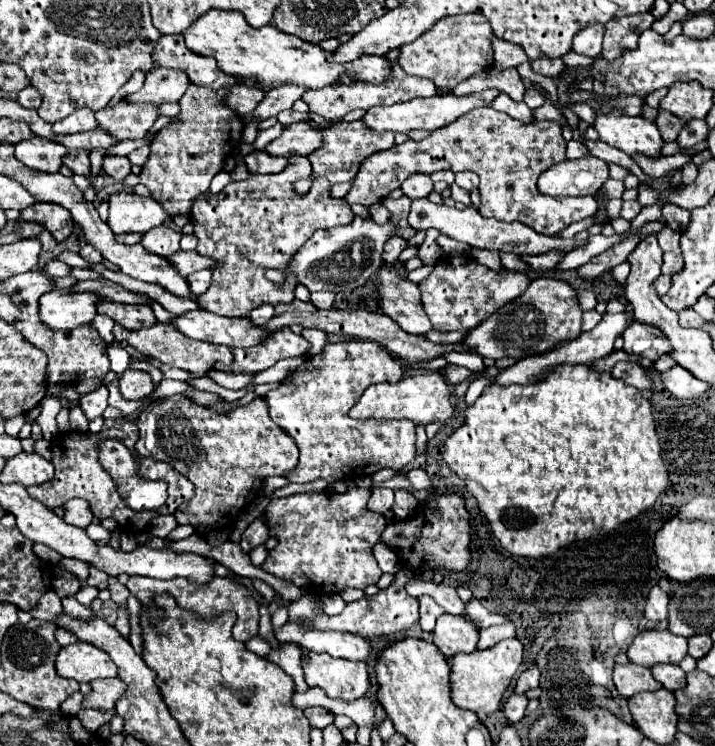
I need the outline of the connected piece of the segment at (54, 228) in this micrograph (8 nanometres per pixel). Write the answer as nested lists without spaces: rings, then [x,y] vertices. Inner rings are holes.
[[[33,203],[31,207],[21,211],[21,221],[41,223],[55,237],[55,241],[65,241],[73,231],[73,219],[69,211],[55,203]]]

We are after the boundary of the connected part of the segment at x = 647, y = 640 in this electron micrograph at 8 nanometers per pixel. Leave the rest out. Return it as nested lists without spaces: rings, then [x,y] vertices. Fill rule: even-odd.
[[[647,621],[643,631],[637,633],[627,657],[631,663],[653,667],[657,663],[681,663],[687,655],[687,639],[673,635],[669,629],[653,629],[656,623]]]

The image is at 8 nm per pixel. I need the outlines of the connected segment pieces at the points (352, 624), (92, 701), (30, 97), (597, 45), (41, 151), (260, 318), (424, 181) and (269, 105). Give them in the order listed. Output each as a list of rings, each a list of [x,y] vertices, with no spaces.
[[[401,569],[395,575],[395,581],[379,591],[377,595],[371,597],[363,597],[359,601],[347,603],[343,613],[339,615],[325,615],[317,611],[317,599],[313,595],[303,595],[301,599],[293,601],[289,605],[289,621],[293,619],[303,619],[305,623],[309,623],[311,627],[319,627],[319,629],[331,629],[331,631],[339,631],[339,633],[353,633],[353,635],[361,635],[361,637],[389,637],[389,635],[401,635],[405,631],[409,631],[413,625],[417,625],[419,621],[419,603],[417,599],[413,599],[407,591],[405,591],[405,583],[415,579],[413,571]]]
[[[115,677],[115,679],[95,679],[95,683],[91,683],[93,693],[89,697],[85,697],[83,707],[91,707],[91,709],[115,709],[115,703],[123,697],[123,691],[127,691],[127,685]]]
[[[25,87],[23,91],[19,91],[17,95],[17,103],[25,109],[35,109],[41,105],[41,95],[37,93],[35,87]]]
[[[593,23],[591,27],[585,27],[575,37],[573,51],[589,55],[589,57],[599,55],[601,47],[603,47],[603,35],[605,35],[605,25],[603,23]]]
[[[39,137],[15,145],[15,157],[23,165],[35,167],[37,171],[59,171],[63,165],[63,155],[67,155],[67,149],[63,145]]]
[[[257,307],[255,311],[251,311],[249,317],[255,325],[265,325],[273,317],[273,307]]]
[[[409,175],[403,181],[401,189],[403,189],[403,195],[407,195],[411,199],[421,199],[433,191],[433,183],[431,183],[429,175]]]
[[[283,85],[283,87],[275,89],[275,91],[269,91],[269,93],[265,95],[265,99],[257,105],[255,111],[253,111],[251,115],[243,117],[243,123],[247,125],[253,117],[267,119],[267,117],[273,117],[273,115],[281,113],[283,109],[291,109],[291,105],[293,105],[297,99],[301,99],[301,95],[303,95],[305,91],[307,91],[305,87],[296,85]]]

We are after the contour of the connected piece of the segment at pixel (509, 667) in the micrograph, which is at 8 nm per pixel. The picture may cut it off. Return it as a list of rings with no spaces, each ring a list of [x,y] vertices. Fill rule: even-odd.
[[[505,639],[491,649],[473,651],[465,655],[451,657],[451,685],[453,685],[453,703],[461,709],[469,709],[477,715],[489,715],[499,709],[505,689],[509,687],[513,675],[517,673],[523,661],[523,645],[519,639]]]

